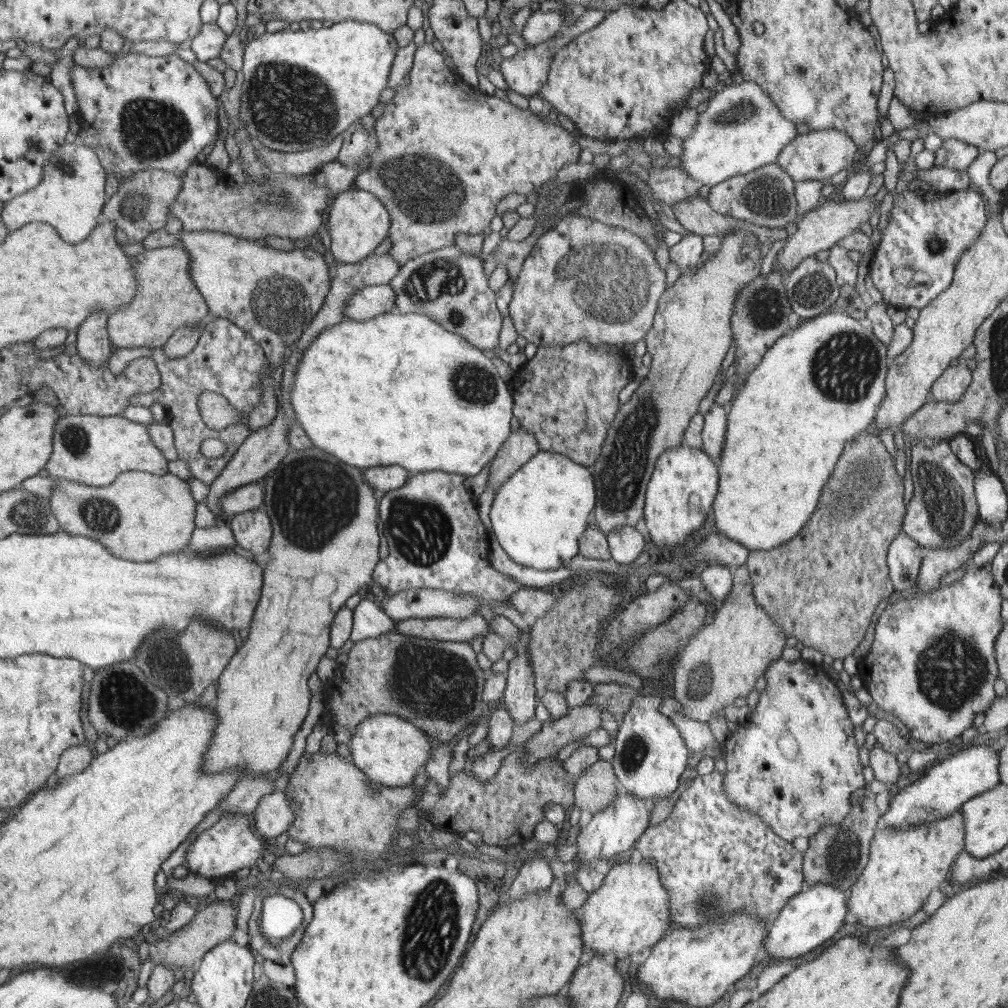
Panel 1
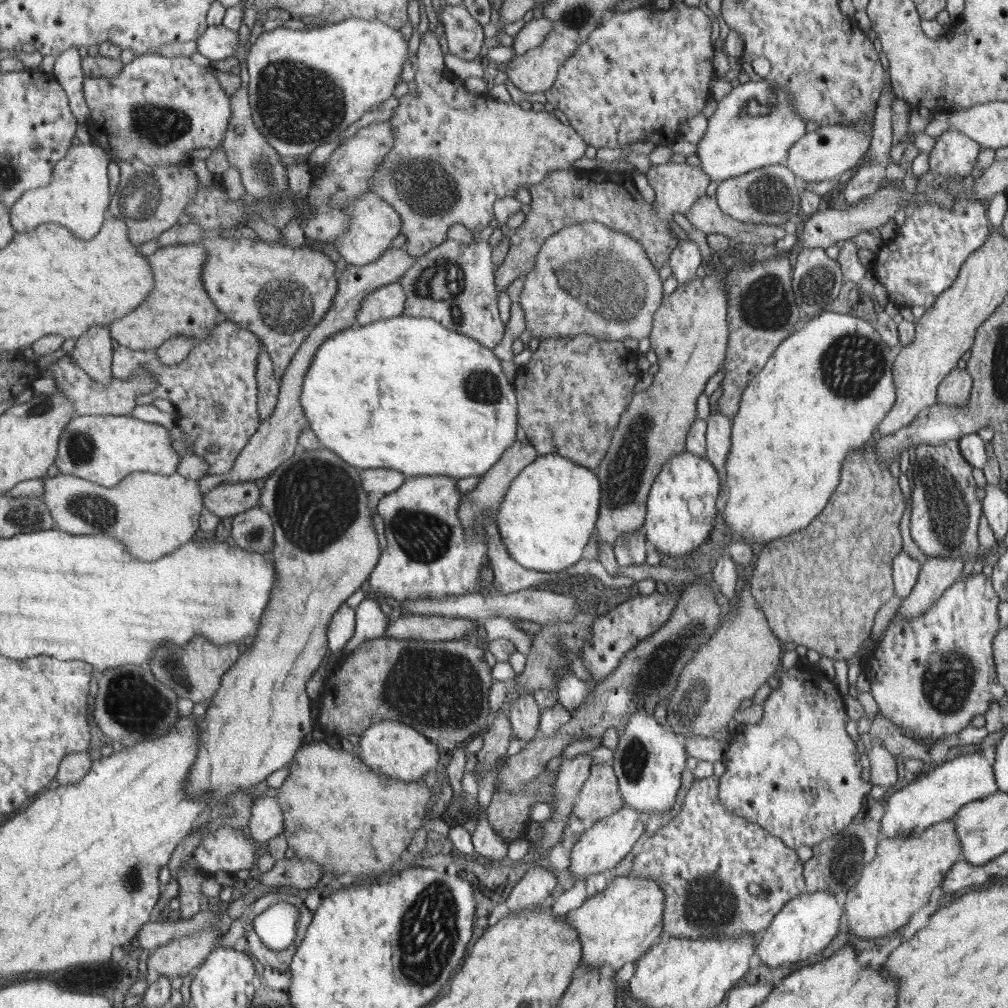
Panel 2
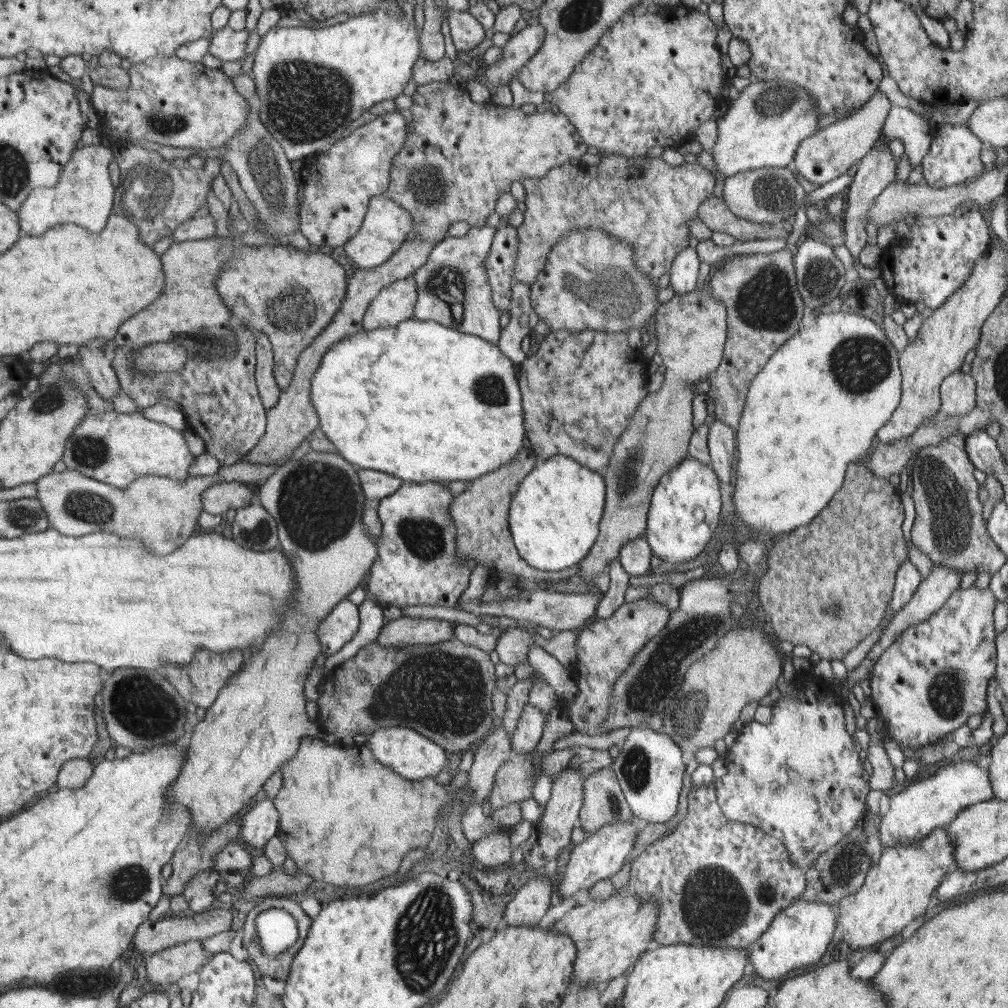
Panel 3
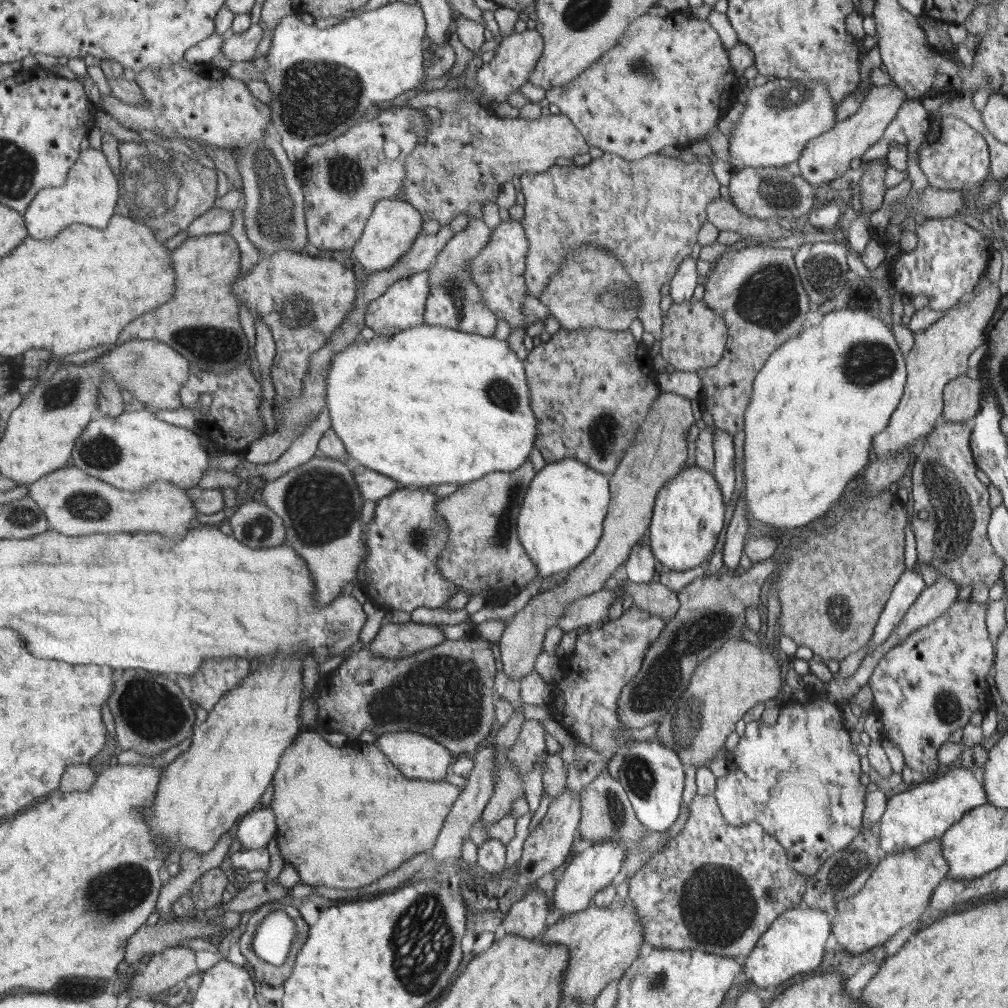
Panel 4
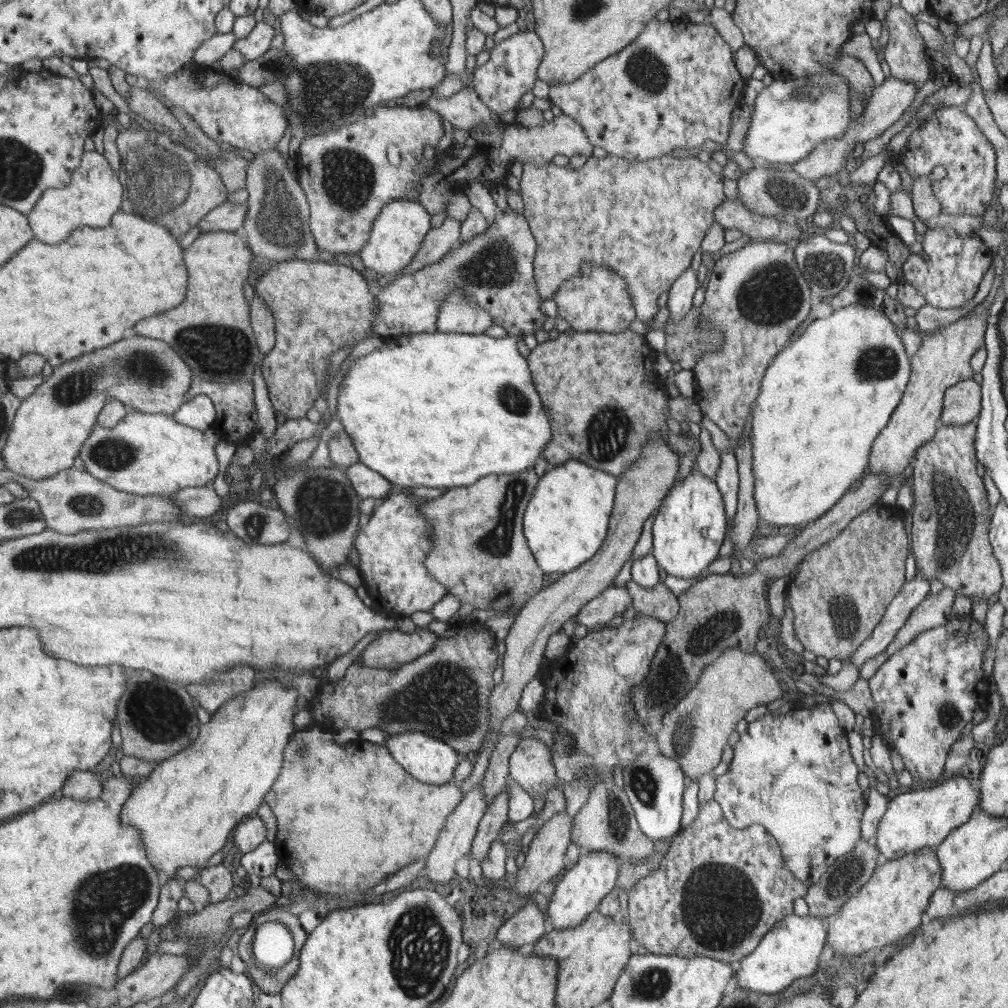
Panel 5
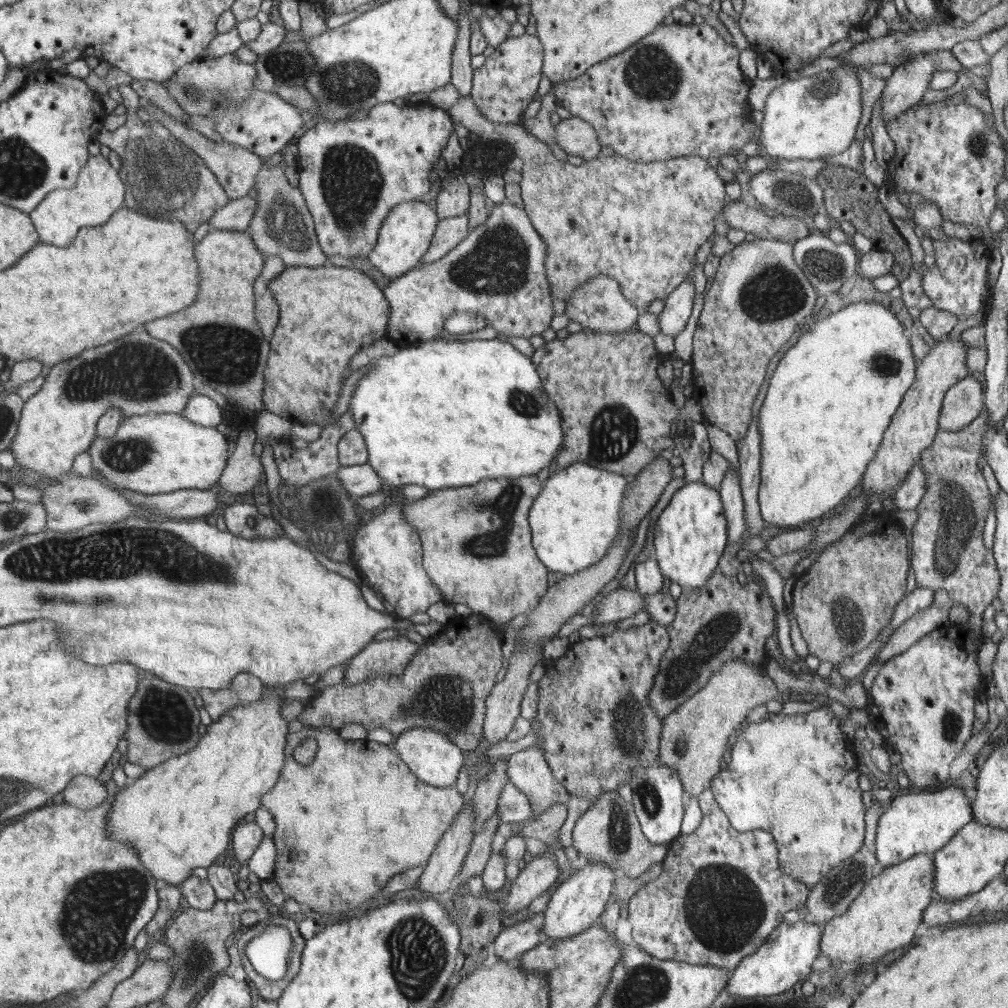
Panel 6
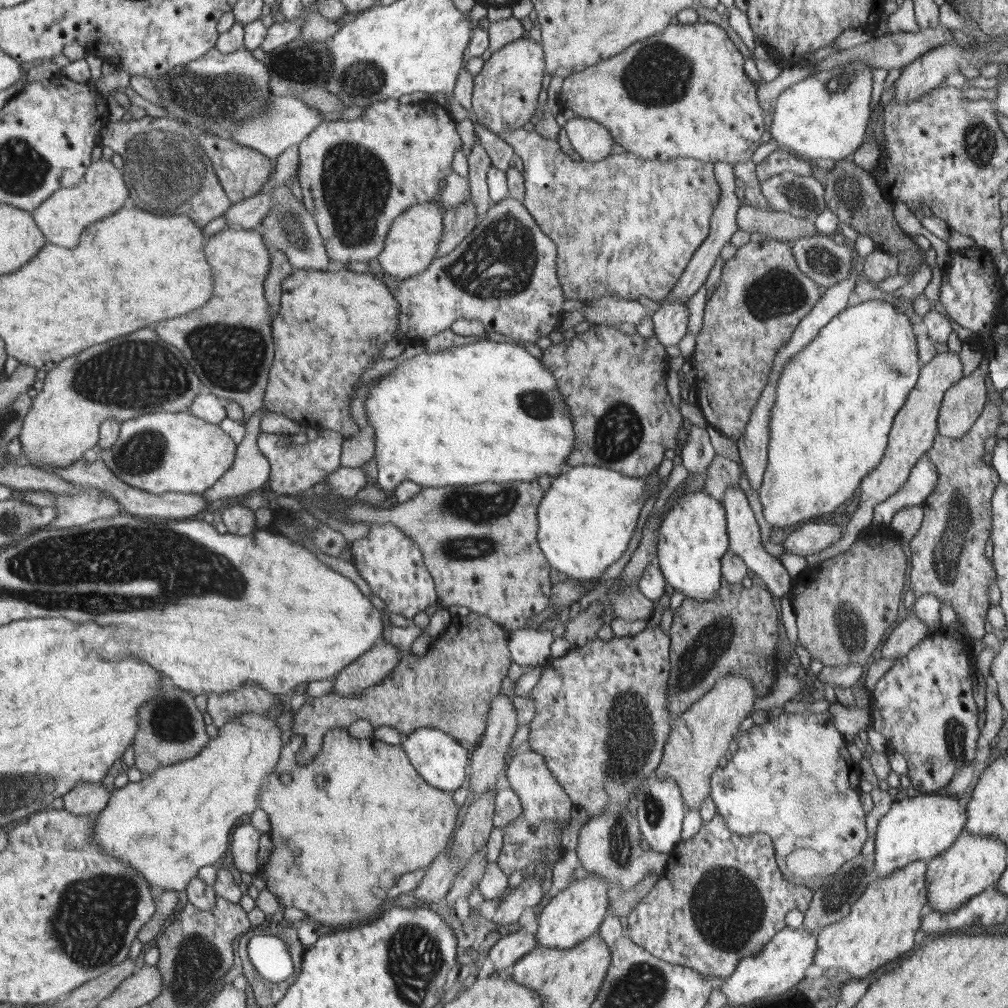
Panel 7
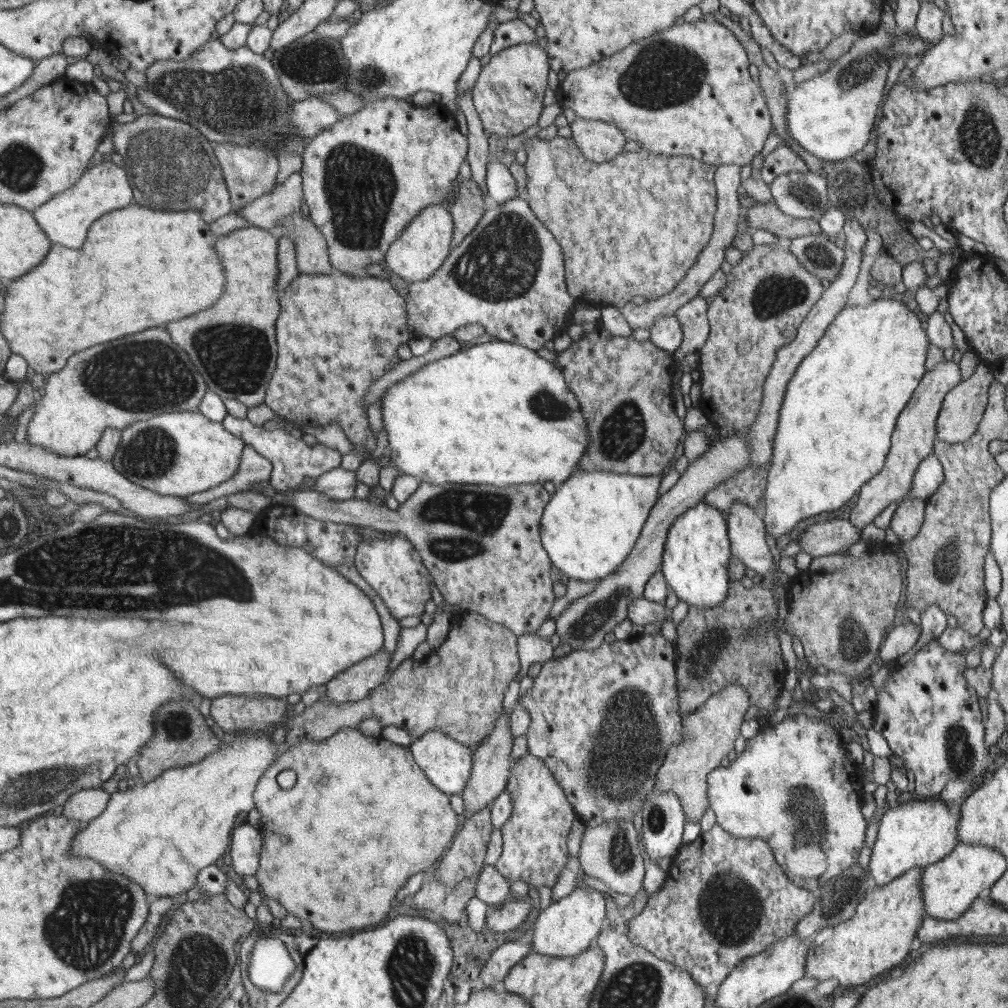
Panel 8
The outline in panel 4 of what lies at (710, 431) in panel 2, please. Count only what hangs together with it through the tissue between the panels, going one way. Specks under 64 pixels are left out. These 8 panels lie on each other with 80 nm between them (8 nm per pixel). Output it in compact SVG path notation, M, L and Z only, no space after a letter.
M717 427L712 431L712 434L714 434L713 445L715 452L712 473L721 488L725 504L730 504L730 498L732 498L734 488L736 488L736 472L734 471L734 464L736 464L734 452L736 450L734 449L734 443L732 443L733 435Z

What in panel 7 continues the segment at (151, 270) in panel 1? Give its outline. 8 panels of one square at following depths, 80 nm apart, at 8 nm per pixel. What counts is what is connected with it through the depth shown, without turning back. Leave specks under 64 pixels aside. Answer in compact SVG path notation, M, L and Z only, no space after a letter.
M242 228L222 229L210 238L204 251L215 276L213 296L196 312L190 312L184 318L166 320L166 324L158 324L158 328L162 328L162 334L159 335L181 349L186 360L193 365L194 372L201 378L202 384L210 388L212 394L223 401L234 400L240 404L245 414L241 423L246 426L247 420L257 410L264 408L265 390L269 383L268 372L271 371L272 360L274 360L272 330L268 324L271 308L265 292L265 283L271 270L272 252L266 248L260 229Z

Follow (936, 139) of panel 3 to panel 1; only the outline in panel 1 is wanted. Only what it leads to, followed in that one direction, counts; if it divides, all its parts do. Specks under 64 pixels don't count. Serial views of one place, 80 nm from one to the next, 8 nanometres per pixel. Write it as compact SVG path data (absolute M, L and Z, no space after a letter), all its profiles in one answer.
M943 140L942 146L935 152L934 167L952 168L967 171L972 162L980 155L980 149L960 140Z

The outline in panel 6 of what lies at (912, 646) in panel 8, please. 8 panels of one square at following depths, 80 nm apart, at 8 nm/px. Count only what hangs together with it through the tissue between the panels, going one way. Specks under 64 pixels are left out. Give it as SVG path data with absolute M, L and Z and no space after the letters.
M931 603L931 606L924 611L918 611L915 616L893 630L876 660L886 662L892 657L906 652L908 648L912 647L912 644L916 644L929 632L947 626L949 612L950 608L939 608L935 603Z

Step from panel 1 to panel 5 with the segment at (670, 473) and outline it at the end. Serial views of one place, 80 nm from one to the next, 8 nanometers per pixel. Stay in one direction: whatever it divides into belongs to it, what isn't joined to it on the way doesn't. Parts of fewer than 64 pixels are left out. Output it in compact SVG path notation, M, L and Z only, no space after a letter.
M697 469L675 483L663 501L653 523L651 553L667 574L684 580L694 579L714 562L726 538L728 524L721 492L714 480Z

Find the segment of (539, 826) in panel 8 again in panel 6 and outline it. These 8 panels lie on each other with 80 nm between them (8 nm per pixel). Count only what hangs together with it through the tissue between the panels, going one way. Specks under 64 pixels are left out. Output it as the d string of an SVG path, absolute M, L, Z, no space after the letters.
M538 746L512 754L507 763L507 777L527 796L532 809L530 818L520 823L538 818L557 802L567 805L568 792L553 775L544 749Z

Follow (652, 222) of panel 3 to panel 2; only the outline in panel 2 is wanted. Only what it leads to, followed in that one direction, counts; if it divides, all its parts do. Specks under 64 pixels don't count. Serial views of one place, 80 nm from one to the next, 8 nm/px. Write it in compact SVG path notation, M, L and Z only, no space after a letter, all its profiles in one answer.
M690 164L652 165L647 176L651 188L655 190L655 200L648 204L636 189L631 175L632 173L614 169L568 169L550 172L545 180L530 187L530 212L525 216L524 222L514 230L508 255L495 269L496 290L506 290L514 279L521 276L524 278L533 269L538 252L541 252L546 239L574 223L600 223L614 228L616 232L624 232L645 246L648 260L659 271L669 262L670 253L678 247L681 240L672 238L674 214L686 214L700 197L706 195L706 188L713 184L700 168Z

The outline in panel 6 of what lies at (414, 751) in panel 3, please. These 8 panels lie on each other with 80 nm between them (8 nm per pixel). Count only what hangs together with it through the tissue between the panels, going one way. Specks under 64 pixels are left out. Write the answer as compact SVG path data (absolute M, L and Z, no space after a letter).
M416 727L399 734L394 739L392 746L421 781L438 788L456 786L460 768L464 764L464 756L462 756L460 747L454 744L454 741L446 733L431 728Z

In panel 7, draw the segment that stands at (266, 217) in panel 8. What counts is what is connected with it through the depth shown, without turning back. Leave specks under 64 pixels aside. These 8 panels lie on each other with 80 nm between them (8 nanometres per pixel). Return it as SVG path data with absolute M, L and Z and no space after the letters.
M261 194L251 196L240 202L232 203L223 214L229 228L257 229L263 218L273 209L275 200L272 195Z

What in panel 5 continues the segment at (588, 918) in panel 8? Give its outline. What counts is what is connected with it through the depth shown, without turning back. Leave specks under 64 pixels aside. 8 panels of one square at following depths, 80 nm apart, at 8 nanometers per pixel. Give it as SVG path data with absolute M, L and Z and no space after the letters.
M603 850L582 851L574 867L566 872L554 888L546 912L547 922L552 920L552 926L556 930L572 928L585 922L590 914L598 910L601 900L617 885L616 876L619 876L618 863L620 863L616 862L618 858L619 856Z

